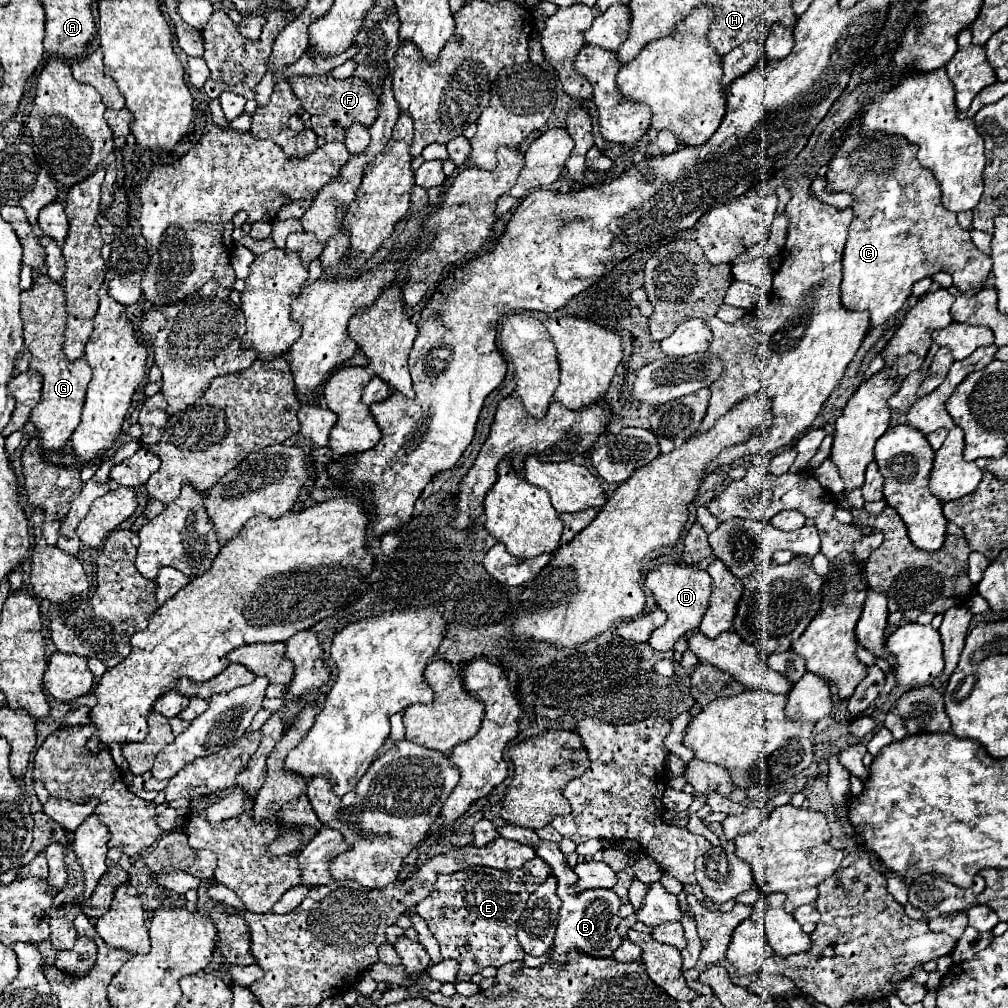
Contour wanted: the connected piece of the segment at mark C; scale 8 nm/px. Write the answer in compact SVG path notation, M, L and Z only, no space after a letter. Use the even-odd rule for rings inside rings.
M872 132L866 136L852 134L844 140L828 164L828 190L848 192L856 198L852 204L854 218L848 226L848 240L842 258L840 300L848 310L868 312L870 330L886 324L886 320L902 308L912 292L914 282L930 278L942 270L954 278L954 286L964 294L978 290L992 268L990 256L972 244L970 232L960 228L956 214L948 212L940 204L940 184L936 184L936 178L932 172L928 172L928 168L920 168L916 152L918 148L904 138L888 136L882 132Z

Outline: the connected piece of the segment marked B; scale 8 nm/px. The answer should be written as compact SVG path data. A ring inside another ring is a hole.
M508 824L504 828L498 828L498 834L502 838L516 840L520 844L532 846L536 856L540 856L544 862L548 862L552 874L558 880L558 898L562 900L562 906L560 906L560 914L558 914L558 930L556 930L554 950L552 950L550 962L564 964L566 962L566 952L570 952L570 950L582 950L586 954L600 956L600 958L612 956L612 952L620 946L620 936L618 936L620 898L618 898L618 894L610 888L602 888L602 890L600 888L590 888L590 890L584 890L584 892L576 892L576 888L572 888L572 884L576 884L576 874L566 864L565 855L560 852L559 845L556 842L542 840L534 830Z

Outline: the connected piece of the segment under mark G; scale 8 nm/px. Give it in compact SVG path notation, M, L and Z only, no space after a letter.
M38 276L32 288L20 294L20 300L22 300L20 316L24 322L24 342L32 354L30 370L42 376L42 400L30 412L28 422L36 426L36 434L42 448L48 452L58 452L80 424L82 404L88 382L92 378L92 370L84 358L68 362L62 352L66 310L64 310L64 290L60 282L52 282L48 276Z

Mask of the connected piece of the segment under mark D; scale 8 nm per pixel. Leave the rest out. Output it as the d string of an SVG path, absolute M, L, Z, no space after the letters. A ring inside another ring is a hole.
M660 564L658 568L652 568L646 574L646 586L654 594L658 608L662 608L668 614L666 624L652 632L648 644L654 650L672 650L674 642L680 636L698 628L712 594L710 576L706 570L698 570L694 564Z

